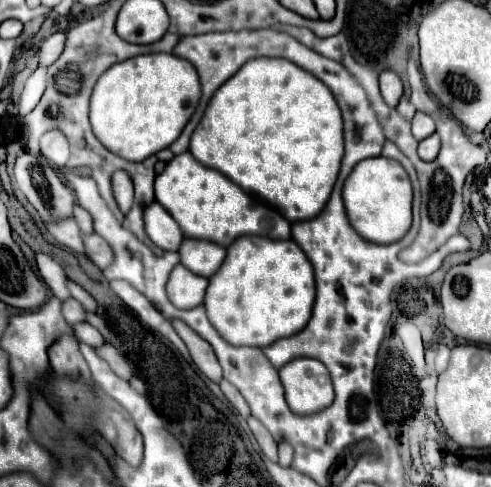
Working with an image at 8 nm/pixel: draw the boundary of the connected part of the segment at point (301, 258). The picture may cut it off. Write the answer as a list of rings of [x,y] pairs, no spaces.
[[[238,237],[228,247],[226,261],[206,289],[204,307],[210,323],[232,345],[266,347],[282,337],[302,331],[312,315],[316,299],[314,269],[296,241]]]

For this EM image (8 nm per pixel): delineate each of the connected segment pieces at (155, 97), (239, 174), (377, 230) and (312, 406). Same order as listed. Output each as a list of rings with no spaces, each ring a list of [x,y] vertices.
[[[148,53],[112,65],[96,83],[90,101],[94,135],[106,149],[130,161],[142,161],[178,139],[200,101],[194,65],[172,53]]]
[[[260,57],[242,65],[242,69],[214,93],[192,135],[190,153],[202,165],[224,173],[246,193],[264,197],[278,207],[288,221],[314,219],[330,199],[344,157],[342,113],[332,91],[310,71],[302,71],[302,67],[286,59]]]
[[[374,157],[360,161],[346,179],[342,197],[346,211],[350,213],[350,223],[368,241],[380,245],[396,243],[412,225],[412,183],[404,167],[394,159]]]
[[[310,357],[288,361],[280,369],[286,401],[298,415],[312,415],[334,401],[334,387],[324,363]]]

